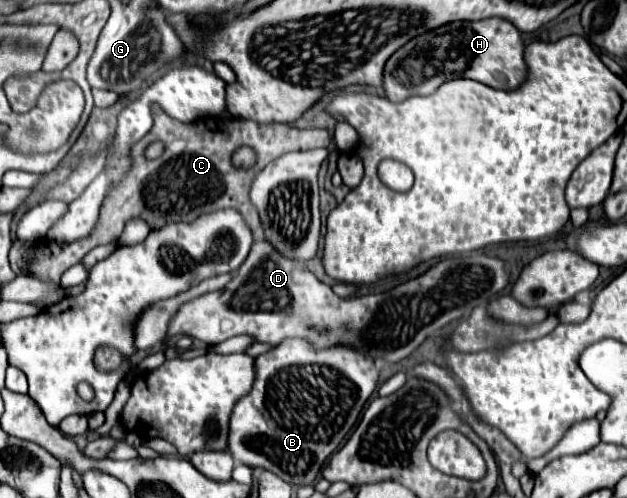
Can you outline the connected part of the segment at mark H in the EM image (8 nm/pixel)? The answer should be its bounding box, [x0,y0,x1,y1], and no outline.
[383,19,527,101]

